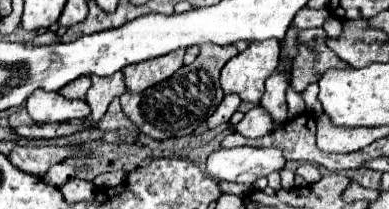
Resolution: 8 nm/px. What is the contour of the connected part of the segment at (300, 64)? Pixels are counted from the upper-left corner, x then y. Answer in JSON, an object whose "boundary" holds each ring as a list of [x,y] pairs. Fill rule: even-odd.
{"boundary":[[[323,28],[301,30],[301,46],[295,66],[293,66],[291,86],[297,92],[303,92],[313,82],[319,82],[321,74],[329,68],[349,68],[349,64],[343,62],[327,46],[327,32]]]}

